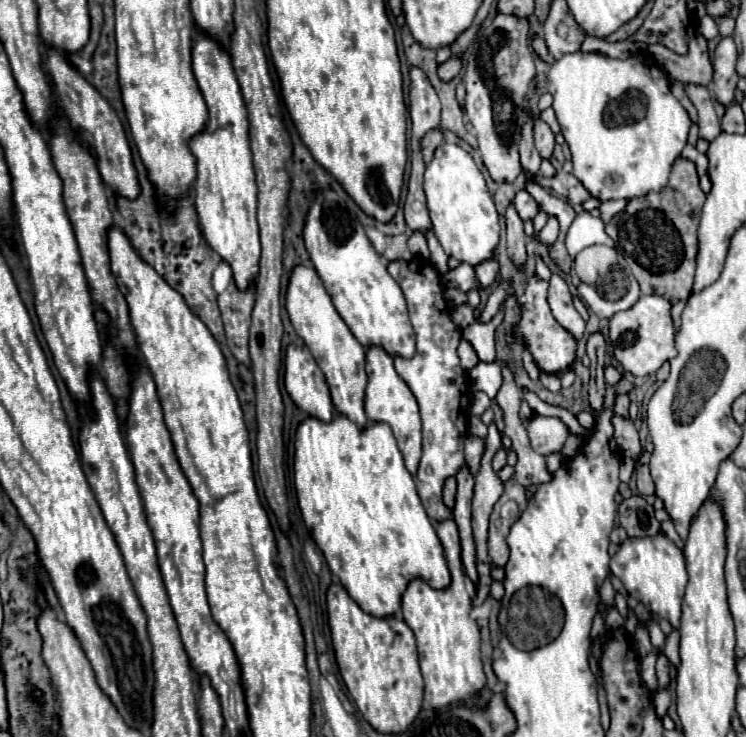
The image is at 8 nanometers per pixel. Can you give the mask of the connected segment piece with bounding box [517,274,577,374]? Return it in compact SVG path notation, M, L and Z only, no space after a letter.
M537 274L527 280L523 294L517 296L517 302L521 304L521 320L517 324L517 334L521 334L525 346L535 358L535 364L541 372L547 374L561 374L569 370L575 362L575 352L577 352L577 342L571 332L559 326L559 322L553 318L549 304L547 304L547 286L549 282L539 280Z

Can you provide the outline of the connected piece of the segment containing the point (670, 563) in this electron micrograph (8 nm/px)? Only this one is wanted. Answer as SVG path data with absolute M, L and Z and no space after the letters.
M663 532L647 540L627 538L619 552L611 558L611 572L623 582L627 594L639 600L649 612L669 620L673 628L679 626L681 602L687 586L685 558L683 552Z

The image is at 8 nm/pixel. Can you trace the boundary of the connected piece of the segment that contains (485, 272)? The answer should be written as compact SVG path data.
M487 260L487 264L475 266L475 280L477 280L479 288L489 288L495 282L497 274L499 274L497 260Z

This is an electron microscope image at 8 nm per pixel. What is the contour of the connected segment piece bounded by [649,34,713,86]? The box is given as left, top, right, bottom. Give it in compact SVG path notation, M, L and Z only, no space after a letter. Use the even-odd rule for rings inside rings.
M699 34L689 42L689 52L685 56L671 58L671 50L661 44L651 44L649 52L673 80L697 86L707 86L711 82L713 66L709 60L709 48L707 40Z

